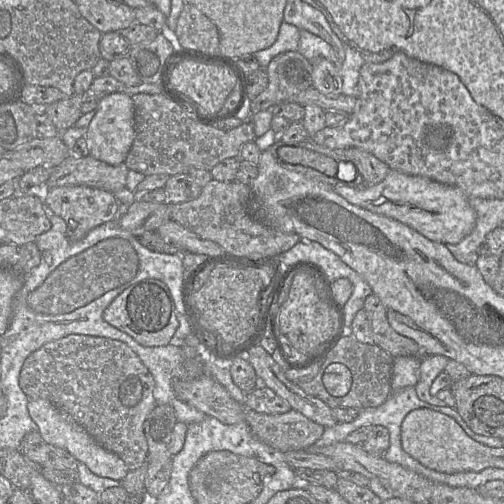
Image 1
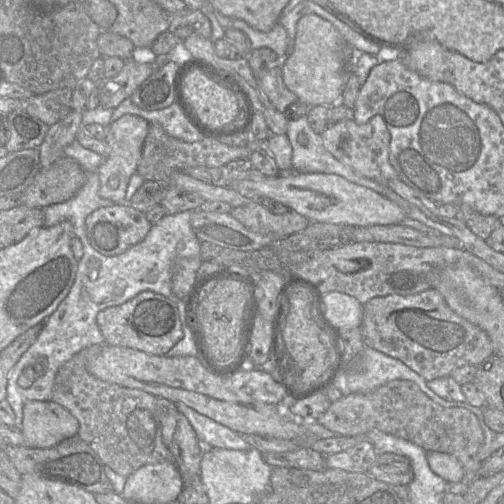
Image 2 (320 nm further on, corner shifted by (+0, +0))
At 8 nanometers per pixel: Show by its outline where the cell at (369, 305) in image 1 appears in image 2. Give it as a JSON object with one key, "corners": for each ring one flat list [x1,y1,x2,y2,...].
{"corners":[[434,288,412,295,387,295,370,299,363,305,360,331,364,345,400,360,426,382,449,377,456,368,464,365,478,366,494,353,488,334,457,315]]}

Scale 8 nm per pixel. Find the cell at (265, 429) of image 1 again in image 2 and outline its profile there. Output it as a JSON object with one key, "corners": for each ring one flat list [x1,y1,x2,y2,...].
{"corners":[[392,380,368,393,353,393,342,396,316,419,317,423,339,436,350,437,377,429,393,436,410,441,422,447,426,452,436,451,453,455,463,465,465,477,460,482,468,485,476,479,481,463,478,451,484,441,483,430,477,417,465,408,446,408,432,401,418,385,409,380]]}

